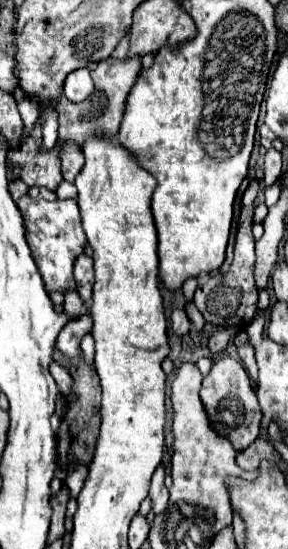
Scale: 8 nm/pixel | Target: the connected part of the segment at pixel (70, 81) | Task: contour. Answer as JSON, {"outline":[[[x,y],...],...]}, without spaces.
{"outline":[[[77,69],[67,75],[63,95],[73,103],[81,103],[91,97],[93,89],[95,87],[93,87],[93,79],[89,75],[89,69]]]}

